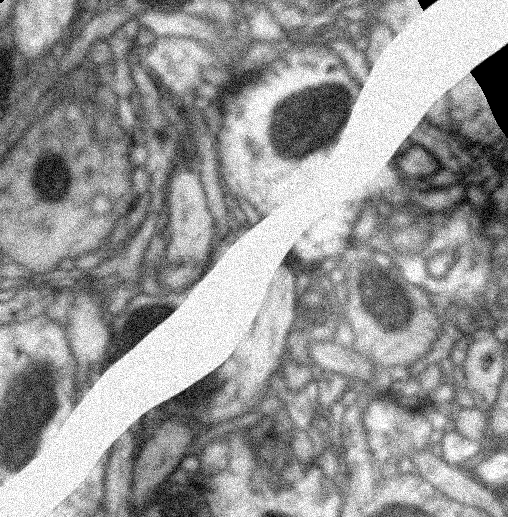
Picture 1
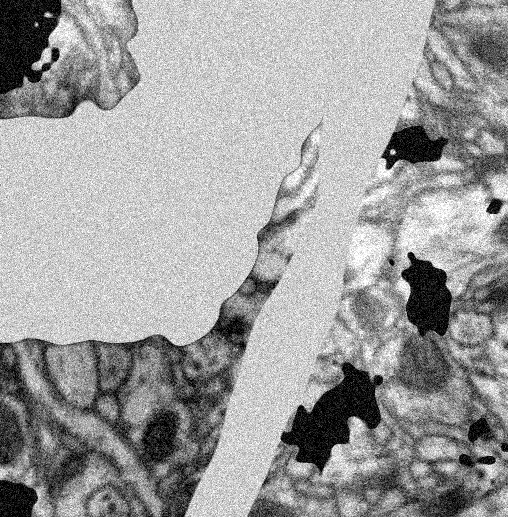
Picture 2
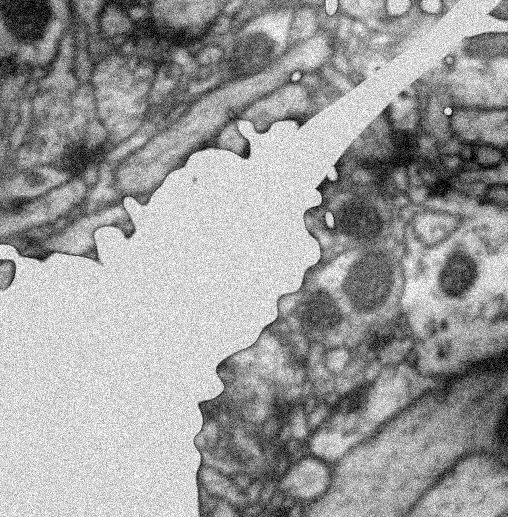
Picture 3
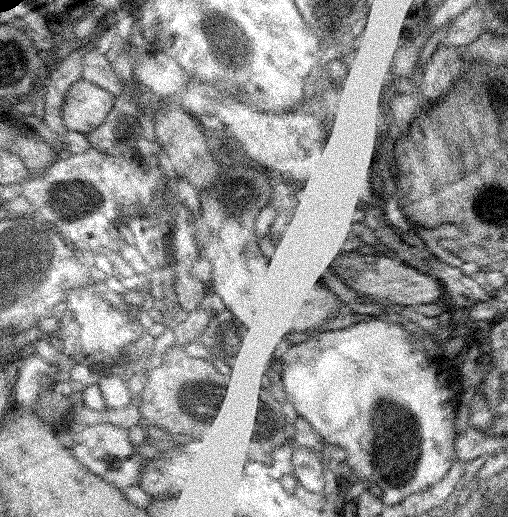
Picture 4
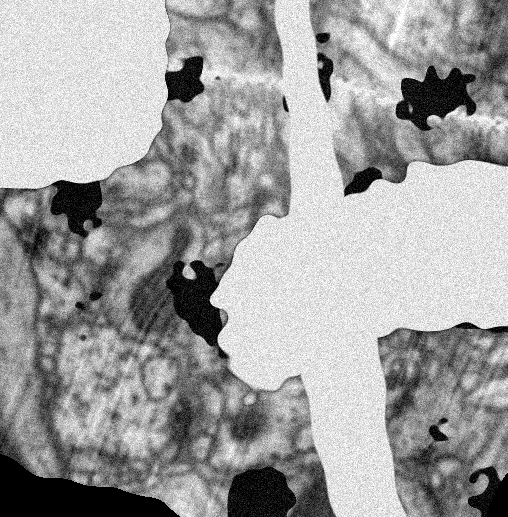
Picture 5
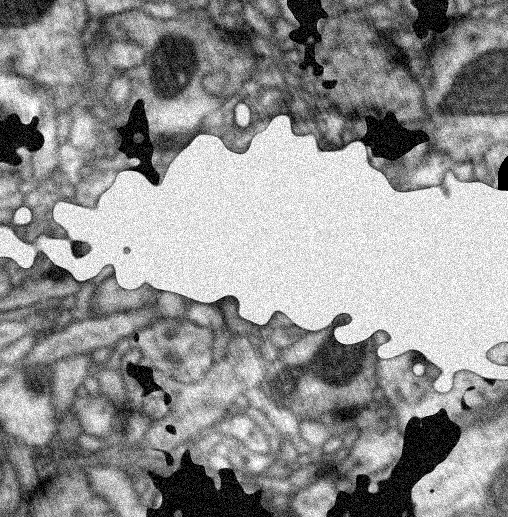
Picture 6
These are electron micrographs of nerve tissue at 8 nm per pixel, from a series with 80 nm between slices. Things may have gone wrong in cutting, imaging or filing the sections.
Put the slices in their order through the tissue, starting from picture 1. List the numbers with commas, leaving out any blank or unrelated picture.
1, 4, 2, 5, 6, 3

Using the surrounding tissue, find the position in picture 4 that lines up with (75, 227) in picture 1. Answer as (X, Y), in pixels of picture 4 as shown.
(441, 207)

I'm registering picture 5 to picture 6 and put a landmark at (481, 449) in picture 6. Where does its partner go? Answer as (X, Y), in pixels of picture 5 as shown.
(9, 366)

